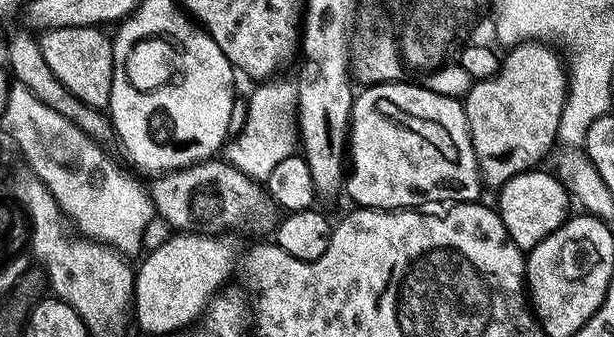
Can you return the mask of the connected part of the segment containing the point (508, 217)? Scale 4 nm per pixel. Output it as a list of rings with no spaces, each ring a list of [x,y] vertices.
[[[529,171],[522,175],[514,175],[498,190],[500,205],[498,212],[510,239],[518,248],[529,251],[536,245],[542,243],[560,225],[563,225],[570,217],[568,212],[568,201],[570,205],[570,194],[565,189],[560,178],[551,172]]]

